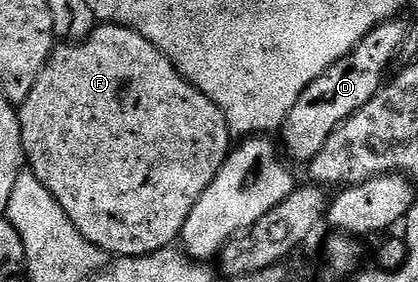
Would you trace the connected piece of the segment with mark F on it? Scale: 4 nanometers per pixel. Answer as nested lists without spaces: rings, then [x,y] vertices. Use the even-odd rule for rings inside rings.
[[[100,23],[93,30],[93,34],[89,34],[89,38],[78,40],[76,44],[60,43],[52,50],[46,66],[41,70],[37,86],[29,90],[29,98],[25,98],[25,102],[18,105],[17,111],[26,167],[38,178],[41,186],[45,186],[49,194],[53,194],[59,204],[59,211],[69,214],[73,226],[77,226],[81,235],[101,250],[111,252],[115,256],[144,256],[162,248],[172,247],[180,239],[190,211],[217,177],[233,148],[233,137],[221,110],[217,110],[217,106],[213,106],[213,102],[209,102],[209,98],[205,98],[205,94],[201,94],[197,86],[189,83],[175,69],[173,62],[169,62],[169,58],[165,58],[165,54],[161,54],[161,50],[153,46],[153,42],[141,38],[141,34],[120,24]]]

